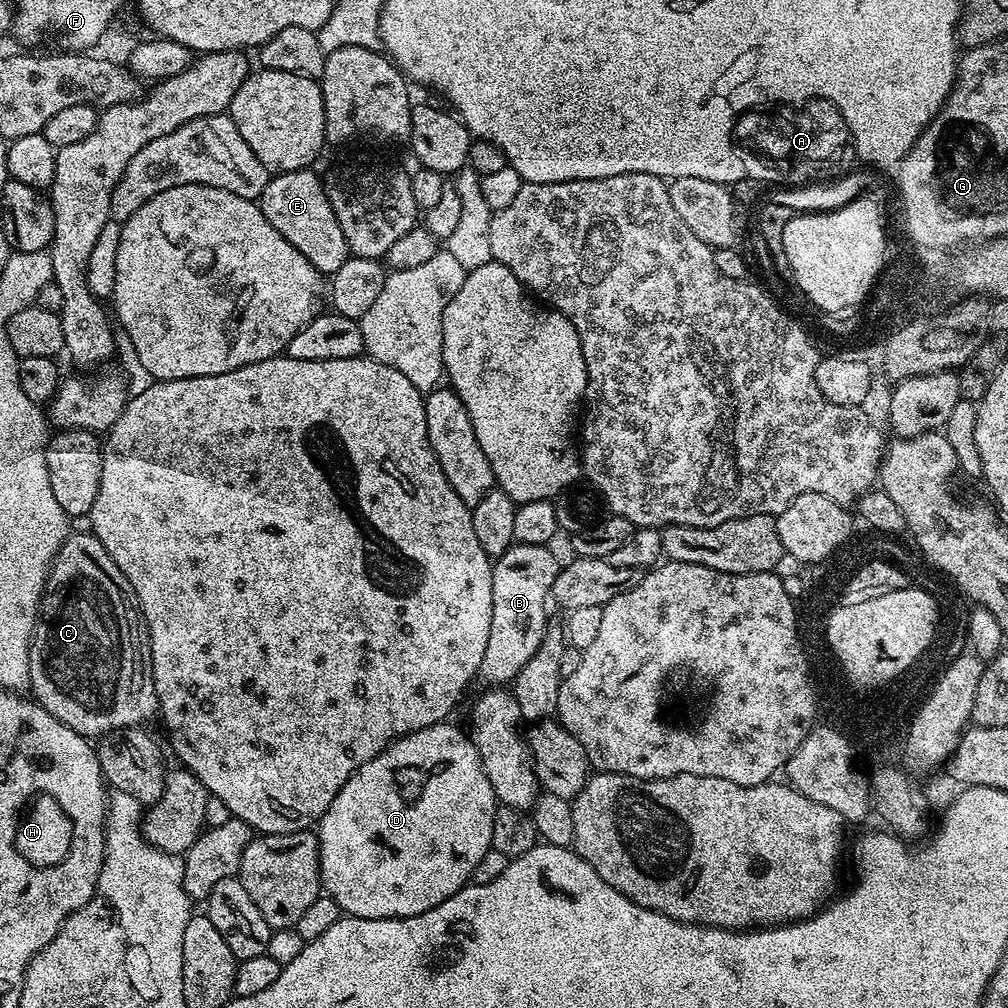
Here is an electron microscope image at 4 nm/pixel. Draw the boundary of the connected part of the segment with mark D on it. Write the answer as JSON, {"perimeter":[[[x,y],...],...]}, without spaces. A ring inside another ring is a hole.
{"perimeter":[[[441,722],[423,728],[417,732],[411,732],[408,736],[402,736],[383,748],[370,762],[366,762],[353,774],[338,790],[334,802],[324,811],[318,821],[318,839],[320,841],[320,882],[323,891],[334,902],[338,902],[341,913],[366,918],[367,920],[395,920],[402,916],[422,914],[426,910],[434,910],[446,898],[450,898],[455,892],[460,891],[471,881],[474,866],[482,859],[492,847],[492,835],[494,834],[494,814],[498,807],[498,801],[494,790],[490,786],[490,778],[486,778],[486,770],[480,761],[480,755],[473,744],[471,735],[467,731],[459,732],[452,722]]]}

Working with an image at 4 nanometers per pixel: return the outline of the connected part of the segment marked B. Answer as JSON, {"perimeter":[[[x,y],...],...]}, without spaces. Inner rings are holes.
{"perimeter":[[[512,543],[506,554],[495,557],[492,566],[492,617],[490,639],[486,641],[486,654],[478,673],[488,686],[508,686],[516,675],[534,658],[538,646],[542,646],[544,632],[550,623],[548,604],[552,595],[554,578],[562,567],[556,561],[553,549],[547,544]]]}

